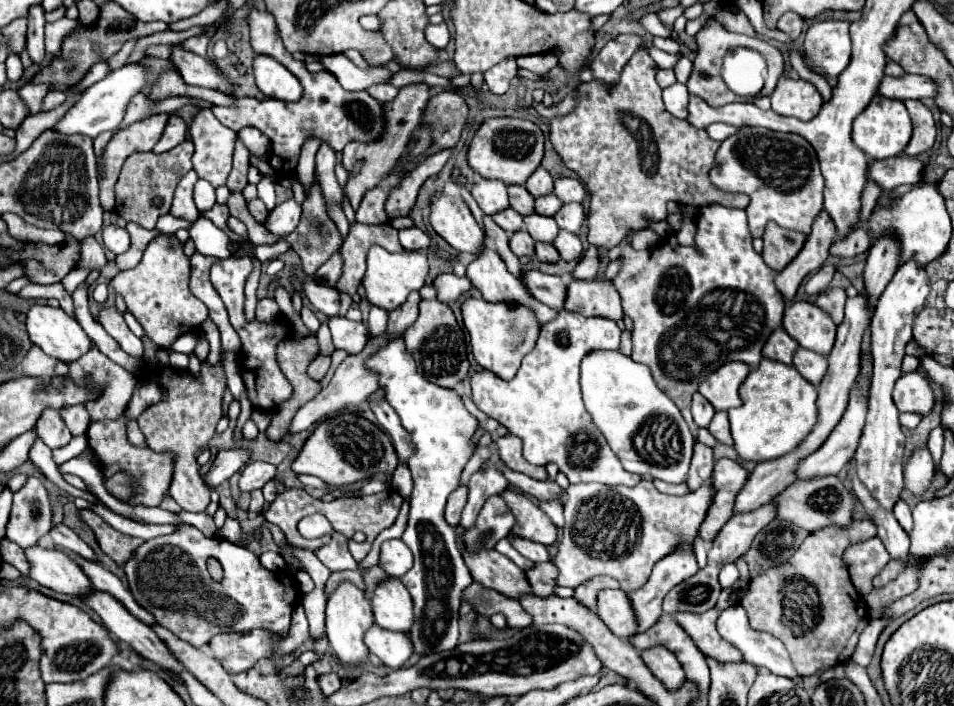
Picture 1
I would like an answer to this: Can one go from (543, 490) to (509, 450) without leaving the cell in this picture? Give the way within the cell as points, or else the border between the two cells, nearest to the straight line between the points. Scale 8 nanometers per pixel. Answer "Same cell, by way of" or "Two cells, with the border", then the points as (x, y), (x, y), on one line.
Two cells, with the border (496, 456), (500, 458), (500, 460), (506, 465), (506, 468), (511, 469), (511, 471), (528, 475), (533, 479), (548, 480)

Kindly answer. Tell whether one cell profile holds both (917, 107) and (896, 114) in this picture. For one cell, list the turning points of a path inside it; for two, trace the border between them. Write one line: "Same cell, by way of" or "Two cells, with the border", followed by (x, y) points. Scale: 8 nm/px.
Two cells, with the border (904, 102), (911, 116), (913, 126), (912, 137), (907, 148), (904, 150), (904, 155)

